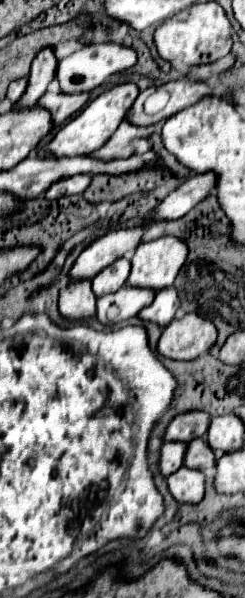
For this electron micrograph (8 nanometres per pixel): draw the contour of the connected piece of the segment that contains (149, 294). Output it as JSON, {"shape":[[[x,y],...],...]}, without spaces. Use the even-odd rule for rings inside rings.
{"shape":[[[124,285],[116,293],[102,295],[96,301],[96,317],[104,325],[114,325],[124,319],[138,315],[144,307],[148,307],[156,297],[154,289],[140,289]],[[110,307],[118,307],[116,315],[110,315]]]}

